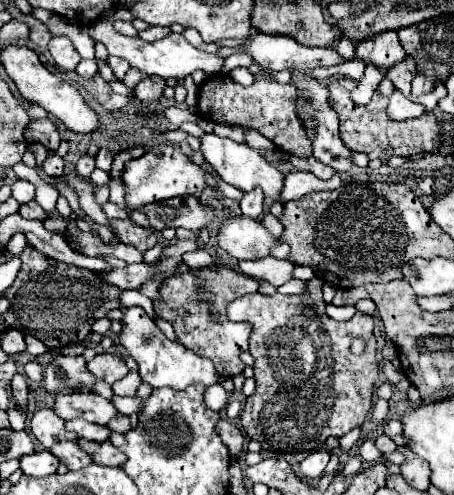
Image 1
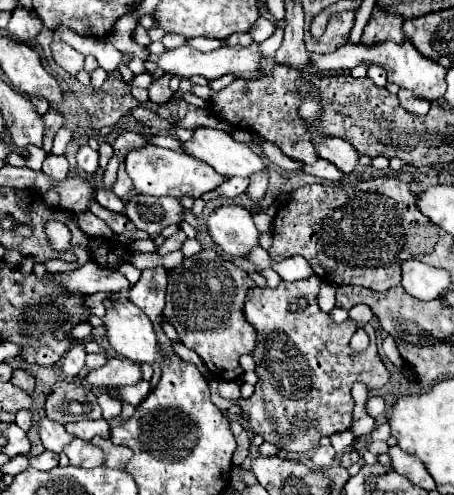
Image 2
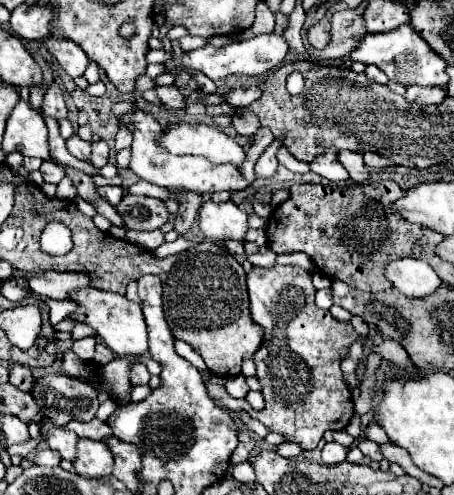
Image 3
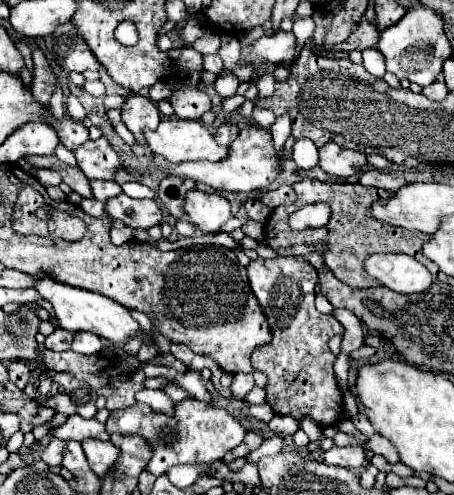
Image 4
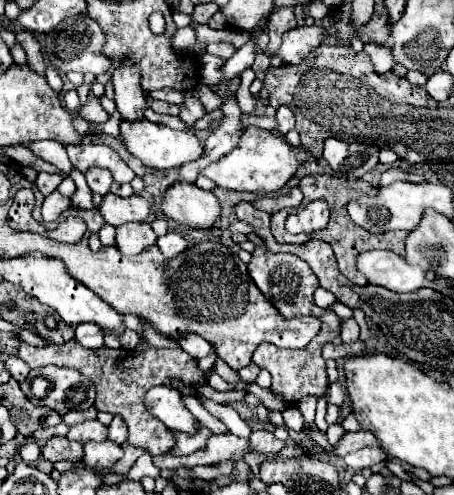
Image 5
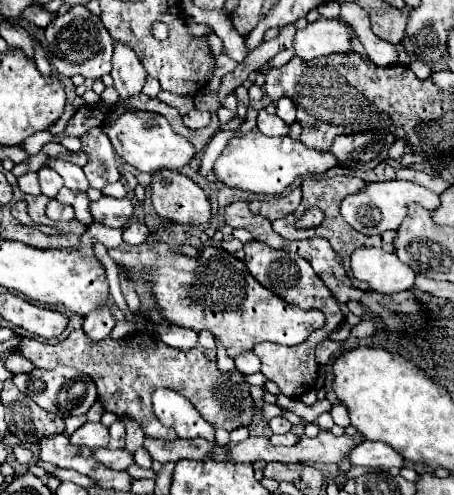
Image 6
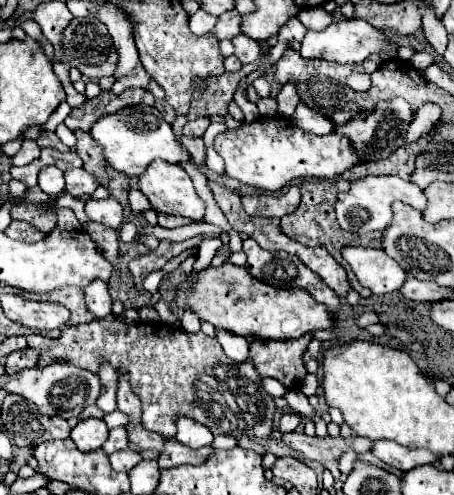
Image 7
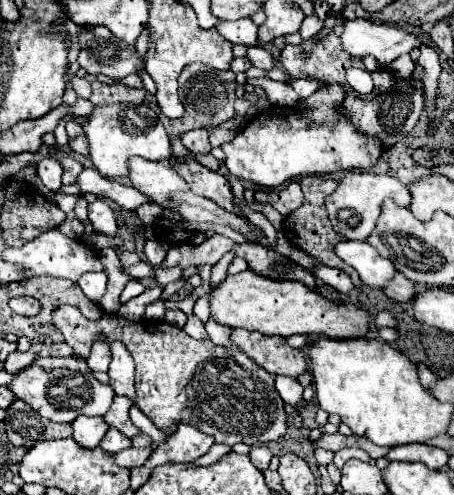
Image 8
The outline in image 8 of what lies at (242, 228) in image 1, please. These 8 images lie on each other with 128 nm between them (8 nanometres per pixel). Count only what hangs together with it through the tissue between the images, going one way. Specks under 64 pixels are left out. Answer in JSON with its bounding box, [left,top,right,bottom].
[128,158,188,208]

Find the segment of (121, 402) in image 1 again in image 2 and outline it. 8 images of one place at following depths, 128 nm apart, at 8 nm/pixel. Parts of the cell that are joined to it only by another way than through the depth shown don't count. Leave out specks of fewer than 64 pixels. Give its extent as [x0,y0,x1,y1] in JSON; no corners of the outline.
[98,392,122,420]

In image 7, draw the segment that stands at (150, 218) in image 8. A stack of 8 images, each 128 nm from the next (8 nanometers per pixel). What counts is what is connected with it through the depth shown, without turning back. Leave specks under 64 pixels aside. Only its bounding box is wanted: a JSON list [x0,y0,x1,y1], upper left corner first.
[128,189,153,213]

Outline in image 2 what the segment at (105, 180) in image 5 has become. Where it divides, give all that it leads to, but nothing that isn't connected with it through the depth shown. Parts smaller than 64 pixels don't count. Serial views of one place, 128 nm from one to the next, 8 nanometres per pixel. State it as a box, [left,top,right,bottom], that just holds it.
[96,188,124,212]

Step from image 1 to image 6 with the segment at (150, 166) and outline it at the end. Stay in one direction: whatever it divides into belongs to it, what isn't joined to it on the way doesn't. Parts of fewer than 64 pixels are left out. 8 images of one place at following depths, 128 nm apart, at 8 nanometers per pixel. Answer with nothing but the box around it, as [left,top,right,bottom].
[110,44,338,196]

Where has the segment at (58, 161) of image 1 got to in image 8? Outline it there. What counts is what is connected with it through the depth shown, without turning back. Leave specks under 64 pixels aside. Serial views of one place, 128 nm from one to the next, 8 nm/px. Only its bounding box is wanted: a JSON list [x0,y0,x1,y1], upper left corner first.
[38,158,62,192]

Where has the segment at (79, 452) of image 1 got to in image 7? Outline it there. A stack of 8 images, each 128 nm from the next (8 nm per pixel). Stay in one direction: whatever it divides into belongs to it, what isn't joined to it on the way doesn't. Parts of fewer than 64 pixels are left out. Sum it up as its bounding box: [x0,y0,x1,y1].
[110,450,142,472]

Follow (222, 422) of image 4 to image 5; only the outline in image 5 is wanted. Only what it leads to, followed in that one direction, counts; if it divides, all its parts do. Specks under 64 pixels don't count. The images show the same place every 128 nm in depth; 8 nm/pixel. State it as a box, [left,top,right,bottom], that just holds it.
[108,416,212,456]

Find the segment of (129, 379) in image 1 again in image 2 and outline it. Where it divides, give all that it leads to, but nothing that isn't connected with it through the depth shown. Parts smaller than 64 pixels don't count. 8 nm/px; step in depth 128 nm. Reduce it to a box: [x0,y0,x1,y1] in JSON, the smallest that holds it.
[120,380,152,406]

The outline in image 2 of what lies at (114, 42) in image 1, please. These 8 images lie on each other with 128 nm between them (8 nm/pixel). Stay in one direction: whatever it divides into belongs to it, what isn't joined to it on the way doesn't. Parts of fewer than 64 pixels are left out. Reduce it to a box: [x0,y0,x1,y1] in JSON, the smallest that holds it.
[158,42,266,80]

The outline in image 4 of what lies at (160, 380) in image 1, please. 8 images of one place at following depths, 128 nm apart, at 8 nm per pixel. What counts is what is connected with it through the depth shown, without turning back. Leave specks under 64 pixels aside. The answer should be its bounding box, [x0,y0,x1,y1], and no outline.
[34,276,140,346]

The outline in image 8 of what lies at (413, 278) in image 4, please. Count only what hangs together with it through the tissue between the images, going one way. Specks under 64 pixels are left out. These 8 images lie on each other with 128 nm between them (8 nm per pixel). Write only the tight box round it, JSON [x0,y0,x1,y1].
[334,240,396,288]

